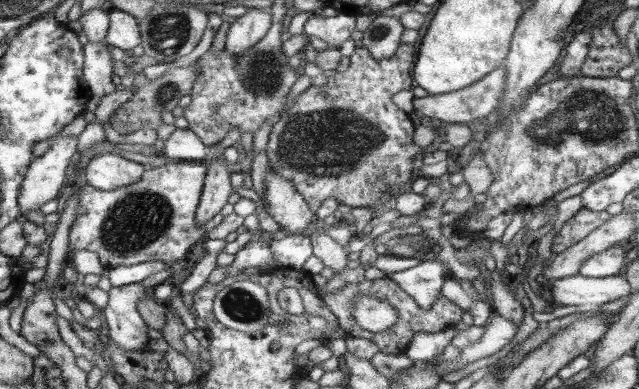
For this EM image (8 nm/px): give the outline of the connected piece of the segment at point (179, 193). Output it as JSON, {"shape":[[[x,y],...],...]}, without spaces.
{"shape":[[[172,161],[145,171],[140,181],[113,191],[96,189],[81,181],[78,205],[85,213],[74,217],[69,232],[70,251],[88,249],[97,253],[105,269],[146,261],[173,265],[205,235],[205,225],[198,223],[197,211],[206,176],[204,161]]]}

